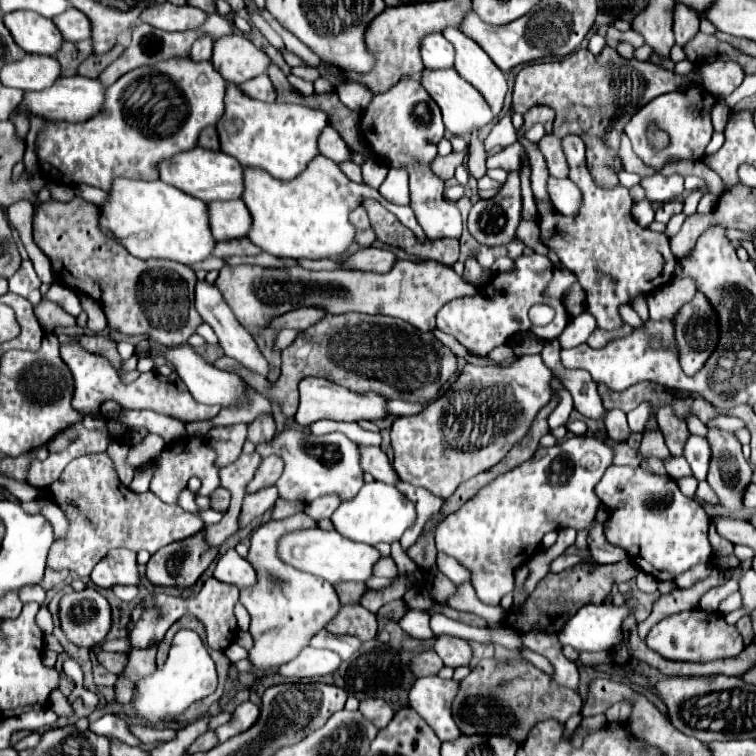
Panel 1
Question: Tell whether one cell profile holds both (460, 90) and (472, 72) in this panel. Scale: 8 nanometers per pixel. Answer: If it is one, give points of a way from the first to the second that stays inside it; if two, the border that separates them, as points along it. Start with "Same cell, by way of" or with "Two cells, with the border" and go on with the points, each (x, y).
Two cells, with the border (454, 67), (461, 78), (470, 82), (471, 86), (481, 93), (481, 96), (489, 104), (491, 112), (497, 116)

